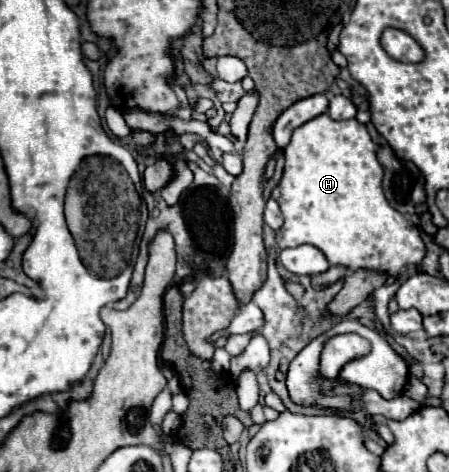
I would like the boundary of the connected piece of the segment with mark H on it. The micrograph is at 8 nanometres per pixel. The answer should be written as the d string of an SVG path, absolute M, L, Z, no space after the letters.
M320 114L294 130L284 156L286 166L280 180L282 196L278 200L284 214L284 224L276 232L276 242L280 248L312 244L324 252L330 264L340 264L350 270L370 268L376 272L388 272L390 276L396 276L406 266L418 264L424 258L426 248L418 228L386 202L382 192L384 170L376 160L376 144L372 142L366 126L356 118L336 122L328 114Z

